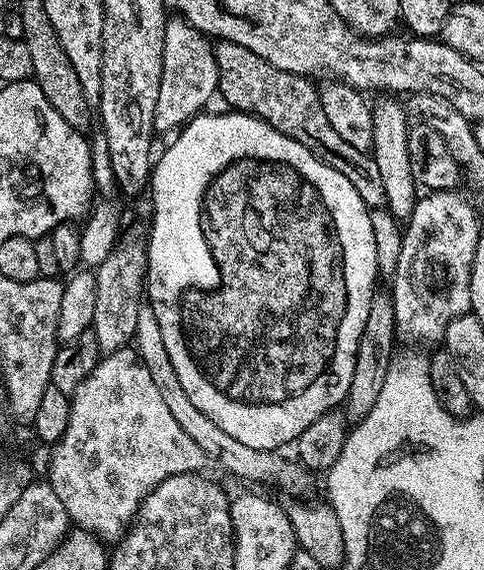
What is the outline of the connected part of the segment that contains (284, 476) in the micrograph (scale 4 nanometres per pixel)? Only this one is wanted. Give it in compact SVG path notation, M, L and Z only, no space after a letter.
M143 303L139 309L134 344L140 359L150 370L150 376L154 378L154 384L158 388L158 392L162 394L162 400L166 403L167 409L170 410L175 421L182 426L183 431L195 441L198 447L203 449L208 460L212 462L214 460L239 479L253 483L269 482L291 493L289 495L296 494L293 492L304 487L306 474L300 468L291 469L290 463L281 455L282 452L248 448L247 445L240 444L235 437L224 433L223 429L219 429L205 413L199 412L198 407L184 392L179 377L176 376L175 367L171 365L171 357L168 356L167 347L163 342L159 321L155 318L153 307L148 303Z

